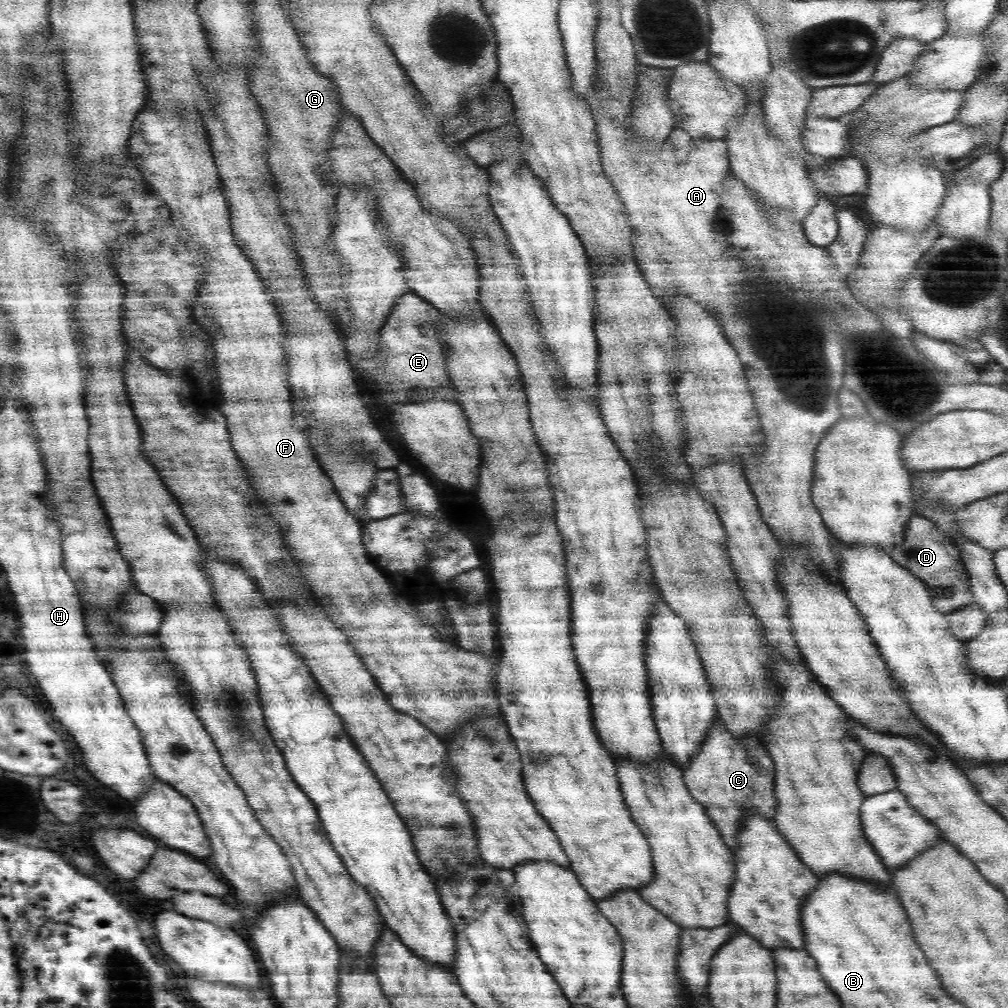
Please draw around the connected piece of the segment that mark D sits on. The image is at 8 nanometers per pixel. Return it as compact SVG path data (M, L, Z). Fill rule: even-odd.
M914 513L908 522L902 544L896 545L888 554L895 563L926 584L938 612L948 614L949 611L974 603L971 583L961 561L958 546L931 520Z

